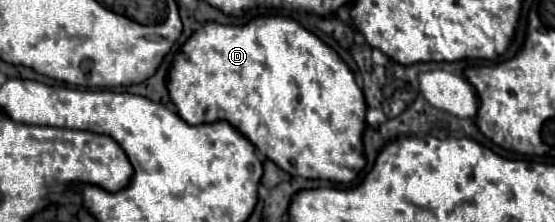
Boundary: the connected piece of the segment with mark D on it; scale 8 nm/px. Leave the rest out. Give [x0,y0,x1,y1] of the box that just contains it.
[169,17,367,183]

